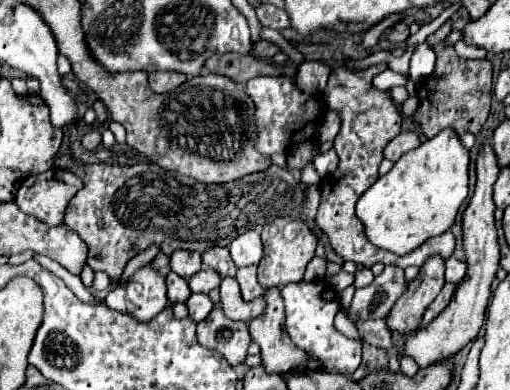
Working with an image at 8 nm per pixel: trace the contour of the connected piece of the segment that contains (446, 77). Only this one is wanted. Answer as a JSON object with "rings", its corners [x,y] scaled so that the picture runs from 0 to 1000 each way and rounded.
{"rings":[[[875,54],[859,79],[851,79],[835,105],[855,136],[855,172],[847,192],[831,197],[820,213],[824,269],[808,295],[808,310],[824,321],[824,336],[835,356],[851,351],[875,326],[886,326],[894,346],[937,341],[961,290],[965,249],[965,162],[957,151],[906,151],[894,141],[888,115],[873,110],[886,79],[886,59]]]}

